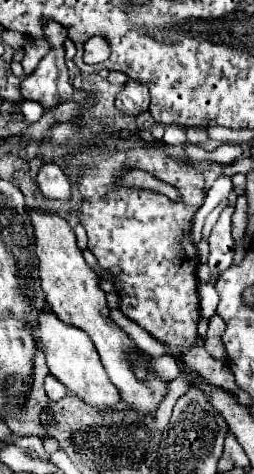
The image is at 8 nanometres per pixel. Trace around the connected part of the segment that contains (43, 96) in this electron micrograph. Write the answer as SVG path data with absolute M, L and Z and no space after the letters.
M44 19L44 35L50 43L50 51L44 59L40 59L38 67L24 79L24 99L38 101L44 105L54 105L58 101L80 103L84 99L84 93L72 87L64 63L64 41L68 39L68 33L64 33L64 27L60 27L60 23Z

